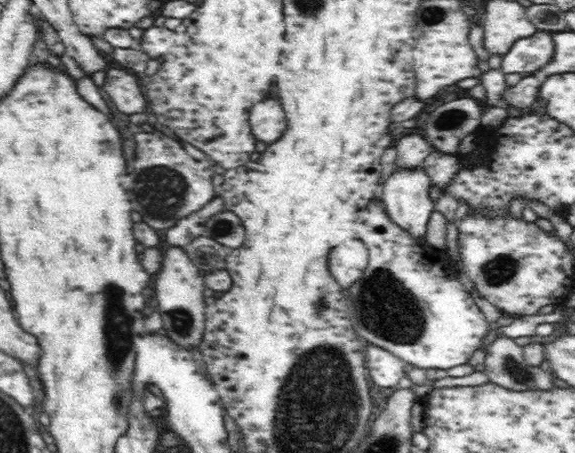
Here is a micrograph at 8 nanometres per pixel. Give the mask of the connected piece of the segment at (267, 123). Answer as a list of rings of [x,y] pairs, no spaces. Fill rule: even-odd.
[[[267,98],[251,108],[251,128],[256,140],[263,140],[266,144],[281,138],[285,132],[283,128],[287,128],[287,116],[277,98]]]

